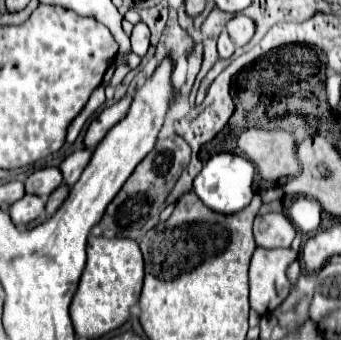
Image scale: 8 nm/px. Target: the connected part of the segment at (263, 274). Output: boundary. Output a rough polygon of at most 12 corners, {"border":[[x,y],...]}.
{"border":[[257,248],[249,266],[249,304],[273,312],[289,294],[291,248]]}

